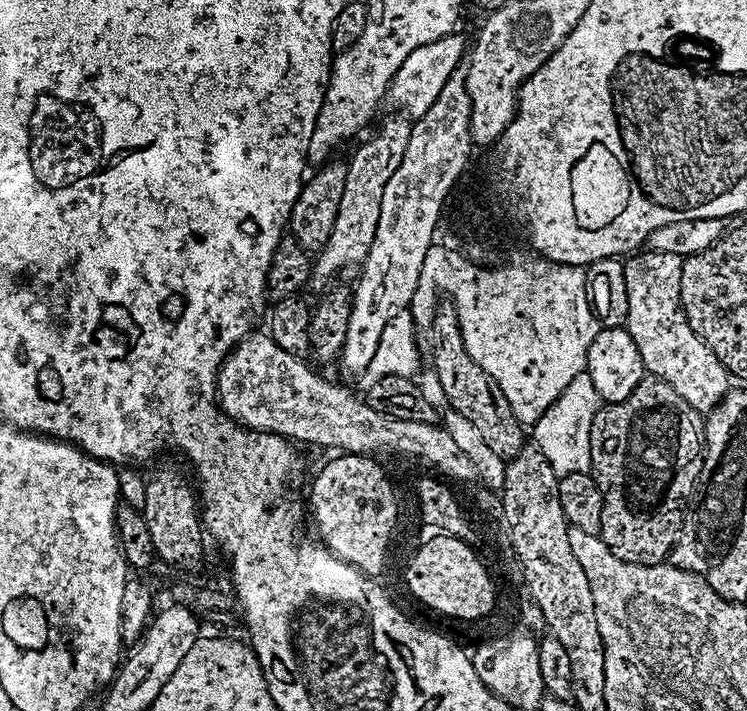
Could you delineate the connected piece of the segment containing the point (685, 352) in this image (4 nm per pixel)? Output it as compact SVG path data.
M647 250L637 251L624 260L628 299L626 327L630 338L634 338L634 346L638 346L638 354L642 354L645 373L670 382L695 412L707 414L717 408L722 397L730 391L730 373L714 350L694 334L680 305L683 265L683 256Z

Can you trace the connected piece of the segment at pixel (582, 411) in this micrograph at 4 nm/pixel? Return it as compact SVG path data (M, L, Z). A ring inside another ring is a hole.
M587 371L578 374L557 400L548 407L546 414L538 418L534 425L536 431L535 447L546 454L550 466L557 476L575 472L591 472L590 462L590 426L594 422L594 414L602 407L598 390L594 390L594 382L590 382Z

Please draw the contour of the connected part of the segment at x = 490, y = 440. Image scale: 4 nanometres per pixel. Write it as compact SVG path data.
M451 302L437 303L436 311L430 321L432 329L428 332L428 352L432 355L432 368L436 371L436 380L448 399L447 407L462 414L482 434L482 442L498 454L502 461L510 461L526 447L524 440L525 425L514 414L506 394L492 381L490 374L470 358L466 342L460 333L460 323L456 318L456 305Z

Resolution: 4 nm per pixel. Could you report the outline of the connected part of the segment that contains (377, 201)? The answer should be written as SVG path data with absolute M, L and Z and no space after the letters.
M392 114L388 116L376 128L376 133L365 144L356 148L352 157L347 157L346 186L342 190L342 202L338 202L338 218L334 218L334 228L330 230L330 236L324 247L318 253L318 259L324 264L356 264L363 265L364 259L370 254L370 246L374 242L374 234L378 226L378 214L382 210L382 190L386 190L386 182L398 170L402 162L402 154L406 154L406 142L410 142L410 130L412 124L403 115Z

